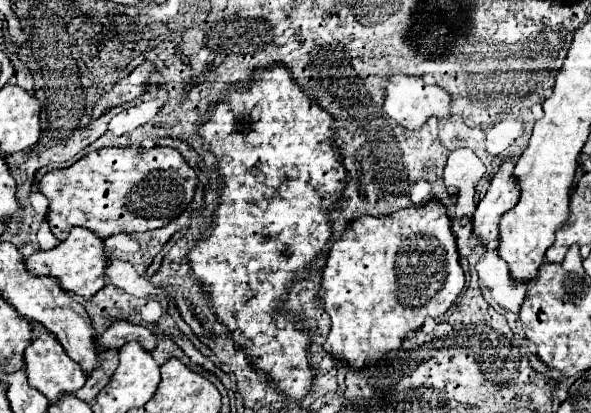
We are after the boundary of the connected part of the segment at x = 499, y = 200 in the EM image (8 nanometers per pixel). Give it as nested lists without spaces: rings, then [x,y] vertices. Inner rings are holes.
[[[512,155],[502,161],[498,173],[490,179],[486,195],[480,199],[480,203],[472,215],[474,235],[484,245],[498,239],[500,217],[518,203],[520,189],[518,189],[518,179],[514,177],[516,159],[518,157]]]

